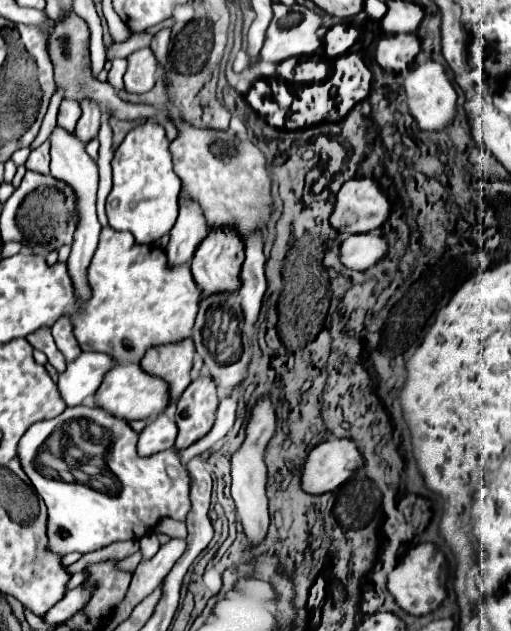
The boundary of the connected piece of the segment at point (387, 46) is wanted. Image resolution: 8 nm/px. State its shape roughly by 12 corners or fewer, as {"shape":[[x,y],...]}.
{"shape":[[417,34],[377,40],[373,56],[391,74],[405,74],[419,50]]}

